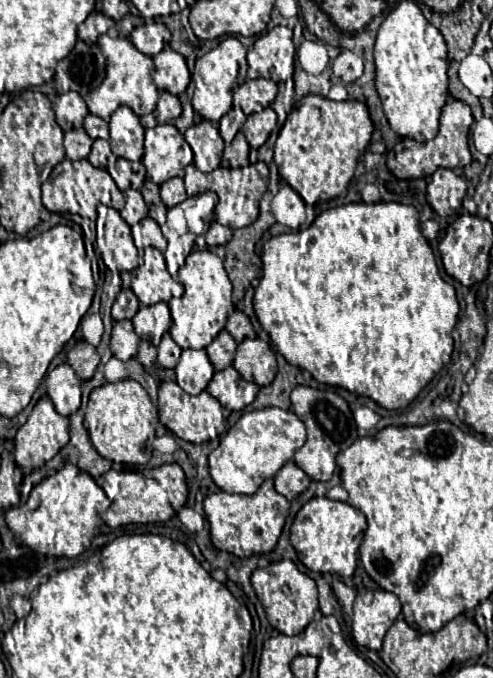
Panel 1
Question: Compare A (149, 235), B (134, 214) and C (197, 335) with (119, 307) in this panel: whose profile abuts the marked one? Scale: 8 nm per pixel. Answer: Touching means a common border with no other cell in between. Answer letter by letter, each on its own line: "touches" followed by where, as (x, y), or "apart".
A: apart
B: apart
C: apart

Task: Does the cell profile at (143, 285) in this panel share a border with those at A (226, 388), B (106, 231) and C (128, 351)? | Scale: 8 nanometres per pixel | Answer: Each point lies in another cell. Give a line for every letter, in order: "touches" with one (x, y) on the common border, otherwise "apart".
A: apart
B: touches (136, 267)
C: apart

